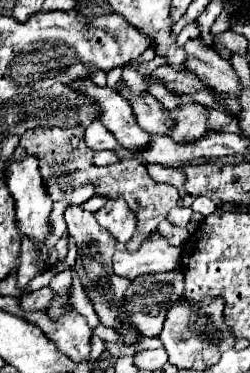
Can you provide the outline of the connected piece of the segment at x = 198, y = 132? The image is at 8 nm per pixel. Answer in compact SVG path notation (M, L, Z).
M173 92L173 96L181 102L181 106L169 110L165 108L165 114L175 122L169 130L169 138L177 144L193 144L203 140L207 134L223 134L223 132L215 132L207 128L207 116L209 116L209 108L201 106L201 104L193 104L193 100L189 100L189 96L177 96L177 92Z

